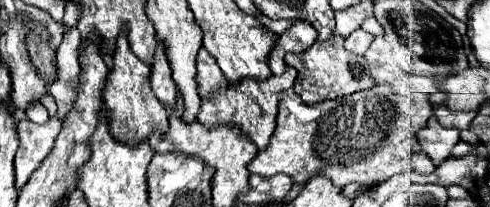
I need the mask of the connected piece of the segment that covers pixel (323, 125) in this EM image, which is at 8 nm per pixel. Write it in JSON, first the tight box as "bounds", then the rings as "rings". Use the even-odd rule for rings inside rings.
{"bounds":[248,84,434,188],"rings":[[[378,84],[346,98],[326,100],[308,106],[290,88],[282,92],[278,106],[278,120],[272,140],[264,152],[258,152],[248,170],[258,176],[288,174],[296,184],[306,184],[310,178],[322,174],[338,188],[358,182],[372,188],[406,170],[428,170],[428,158],[418,144],[418,130],[426,126],[434,114],[428,96],[422,102],[394,94],[388,84]]]}

